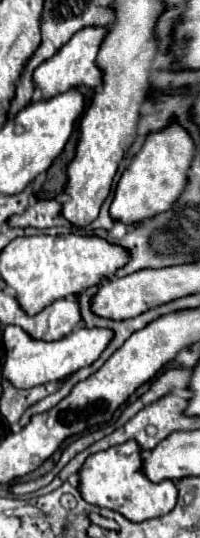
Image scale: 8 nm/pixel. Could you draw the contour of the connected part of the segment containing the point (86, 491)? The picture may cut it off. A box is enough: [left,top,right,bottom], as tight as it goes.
[78,440,178,522]

